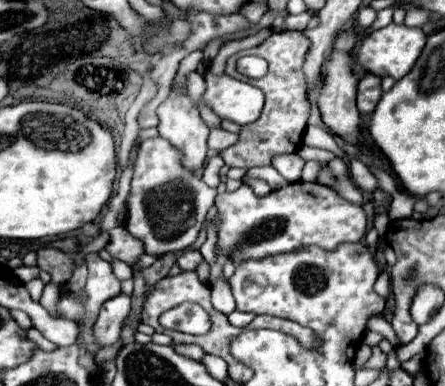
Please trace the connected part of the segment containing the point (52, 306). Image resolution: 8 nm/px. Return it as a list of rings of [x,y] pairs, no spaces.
[[[46,284],[46,288],[44,288],[44,294],[42,294],[42,298],[40,298],[40,304],[50,312],[50,316],[52,318],[60,318],[60,314],[58,314],[58,299],[60,296],[60,286],[54,286],[54,284]]]

